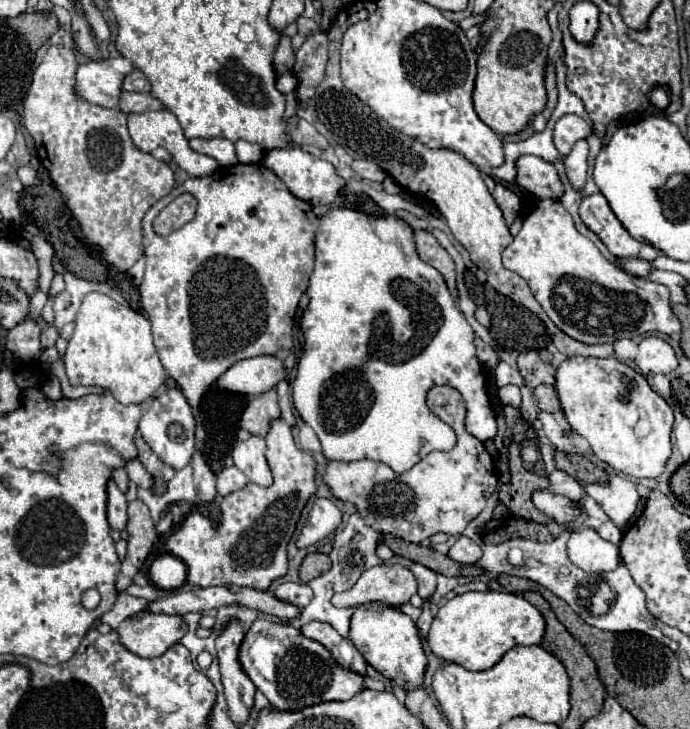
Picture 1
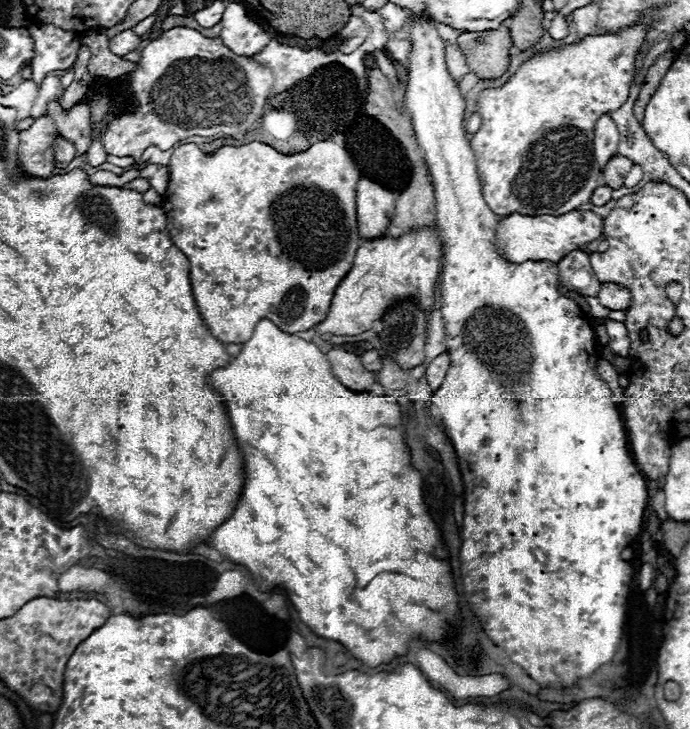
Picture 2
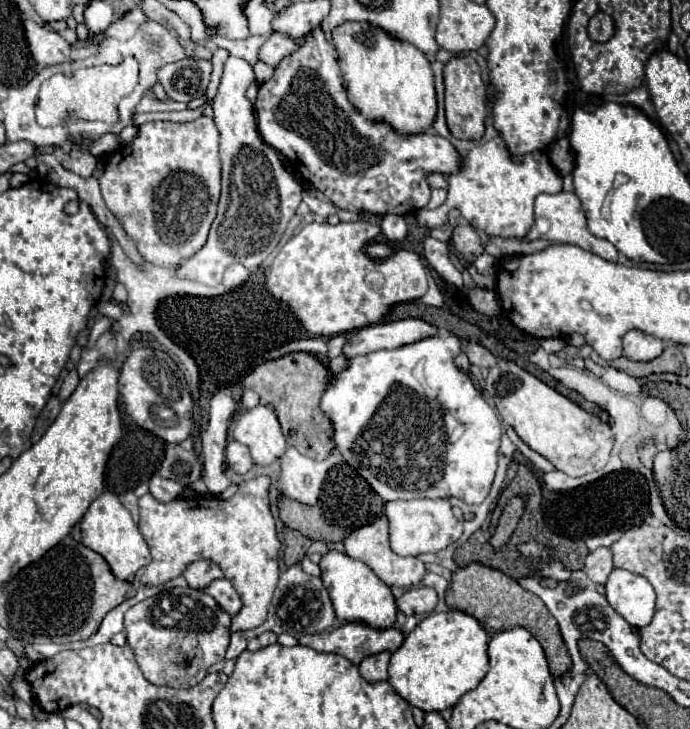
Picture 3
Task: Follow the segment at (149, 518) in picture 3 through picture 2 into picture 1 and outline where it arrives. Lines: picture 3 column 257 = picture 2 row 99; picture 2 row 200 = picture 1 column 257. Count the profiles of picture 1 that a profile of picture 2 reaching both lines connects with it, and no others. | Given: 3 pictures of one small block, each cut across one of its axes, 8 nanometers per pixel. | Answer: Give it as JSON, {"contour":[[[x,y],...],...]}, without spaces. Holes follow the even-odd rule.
{"contour":[[[284,418],[270,422],[270,430],[266,434],[266,452],[270,452],[268,464],[274,474],[274,484],[270,488],[248,484],[242,490],[222,498],[220,524],[216,528],[212,520],[204,518],[200,512],[194,512],[170,534],[164,548],[168,554],[178,556],[186,564],[188,584],[200,588],[248,586],[264,590],[272,580],[286,574],[286,544],[296,528],[306,500],[316,494],[316,462],[308,452],[296,448],[292,430]]]}

